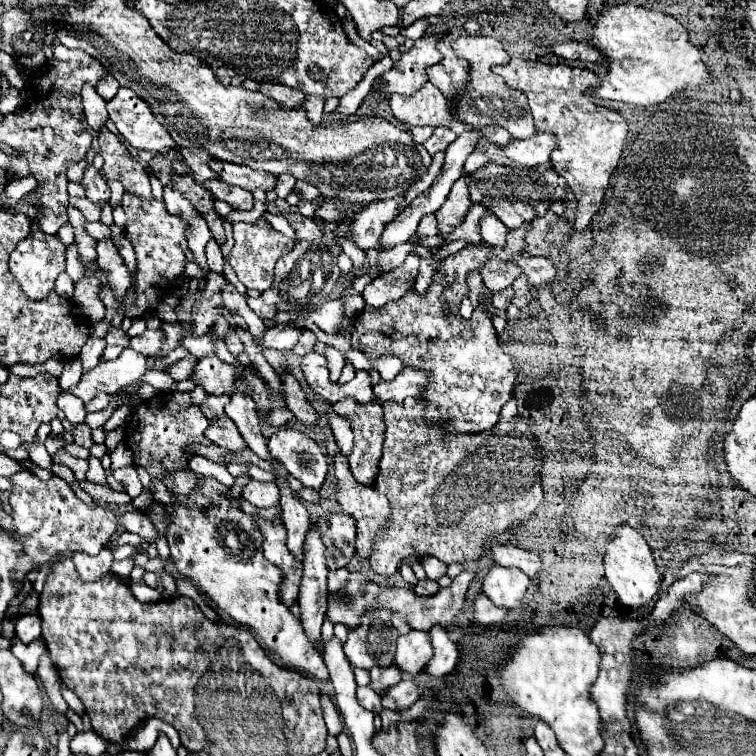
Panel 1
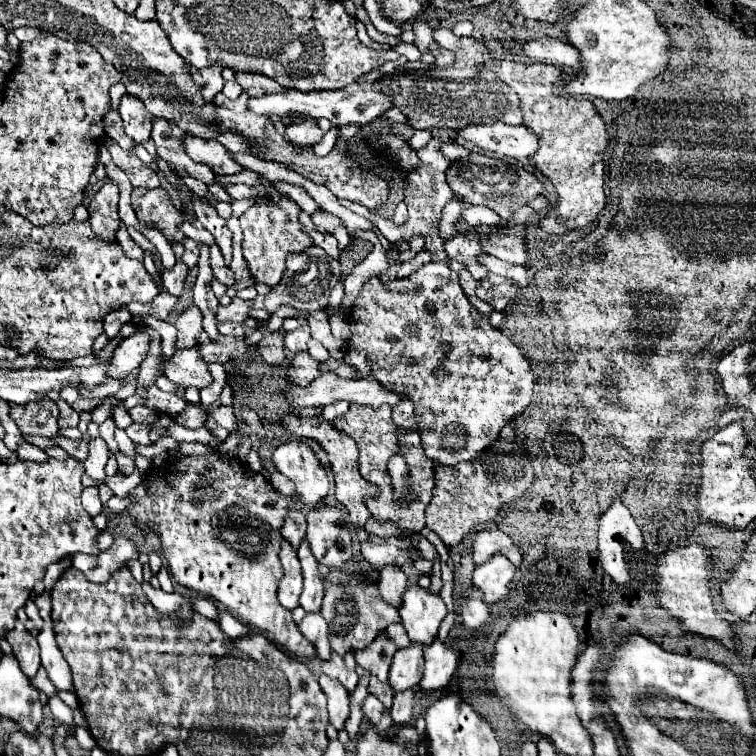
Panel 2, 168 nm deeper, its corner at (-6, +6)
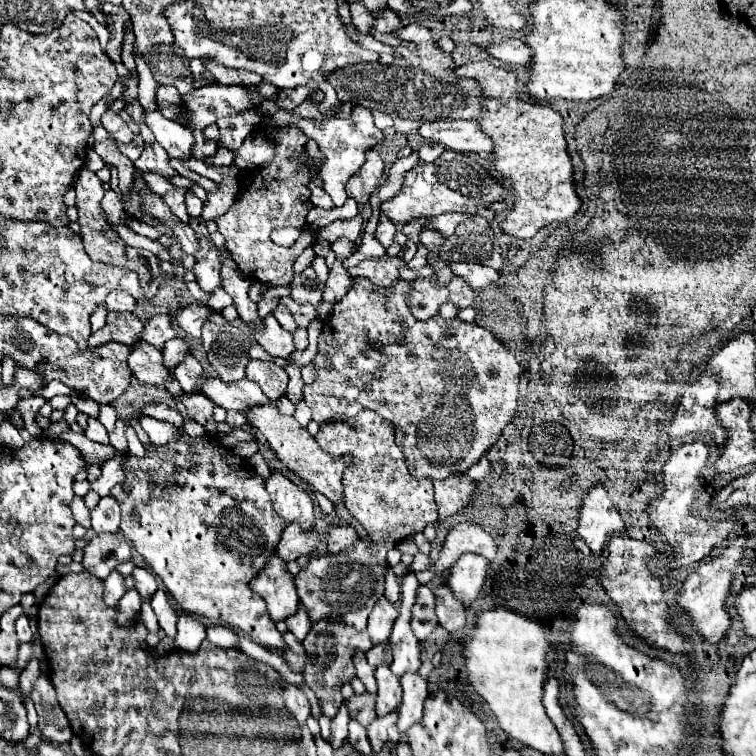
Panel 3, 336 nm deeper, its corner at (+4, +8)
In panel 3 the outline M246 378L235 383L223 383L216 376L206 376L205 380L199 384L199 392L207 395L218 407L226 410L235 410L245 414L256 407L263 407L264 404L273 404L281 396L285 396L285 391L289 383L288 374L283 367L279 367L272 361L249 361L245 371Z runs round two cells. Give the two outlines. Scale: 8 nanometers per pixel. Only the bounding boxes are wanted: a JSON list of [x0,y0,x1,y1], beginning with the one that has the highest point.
[[245,361,289,400],[199,376,273,414]]

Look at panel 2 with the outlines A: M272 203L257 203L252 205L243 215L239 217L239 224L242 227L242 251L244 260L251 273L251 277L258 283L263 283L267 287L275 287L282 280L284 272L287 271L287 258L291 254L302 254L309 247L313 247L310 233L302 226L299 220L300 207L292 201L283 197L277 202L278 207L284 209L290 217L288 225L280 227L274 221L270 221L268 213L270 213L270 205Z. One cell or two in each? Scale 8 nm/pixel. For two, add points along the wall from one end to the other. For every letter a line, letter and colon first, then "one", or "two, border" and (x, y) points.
A: one

